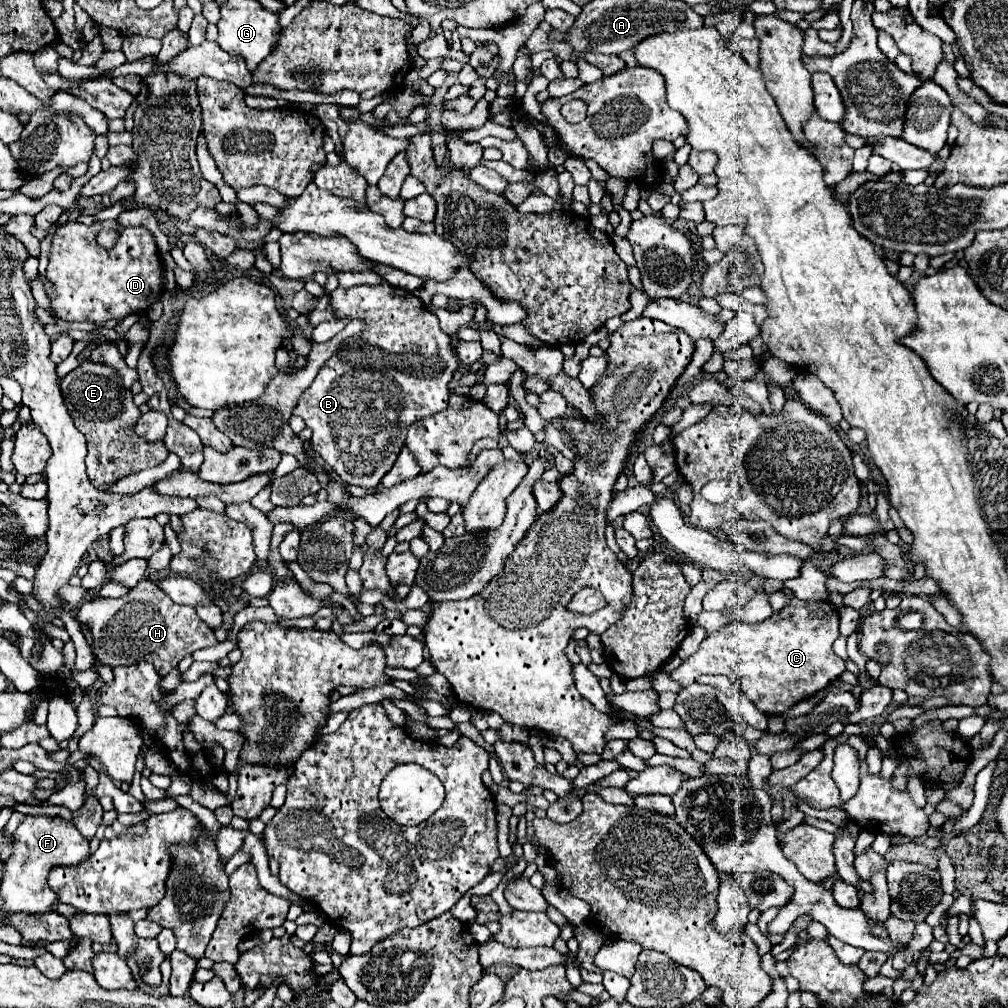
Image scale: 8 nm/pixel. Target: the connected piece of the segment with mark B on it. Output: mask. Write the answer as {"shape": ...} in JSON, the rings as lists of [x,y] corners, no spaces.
{"shape":[[[382,282],[380,286],[362,284],[348,290],[336,288],[330,294],[330,300],[338,318],[364,318],[368,328],[360,336],[346,340],[320,368],[312,386],[298,400],[294,414],[302,416],[306,426],[312,428],[312,450],[326,460],[344,484],[376,488],[382,476],[396,462],[398,452],[404,446],[408,426],[418,418],[426,418],[448,406],[448,382],[458,368],[458,358],[452,350],[450,336],[438,326],[438,318],[428,312],[416,296],[402,288],[388,282]]]}

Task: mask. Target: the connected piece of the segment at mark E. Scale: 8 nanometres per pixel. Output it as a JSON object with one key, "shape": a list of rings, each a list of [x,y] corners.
{"shape":[[[82,362],[76,370],[64,376],[62,396],[76,428],[86,436],[88,456],[86,468],[94,488],[108,490],[118,480],[136,474],[144,468],[154,468],[168,458],[164,442],[146,442],[132,432],[132,422],[138,420],[140,410],[132,400],[132,392],[122,388],[118,374],[106,364]]]}

